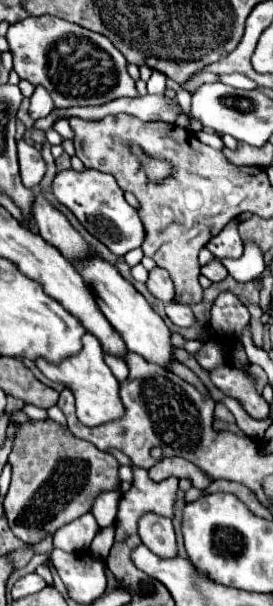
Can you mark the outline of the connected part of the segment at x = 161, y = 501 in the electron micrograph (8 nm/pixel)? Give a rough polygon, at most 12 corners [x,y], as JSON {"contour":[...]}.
{"contour":[[134,468],[116,516],[116,542],[138,532],[144,514],[174,518],[178,478],[154,482]]}

